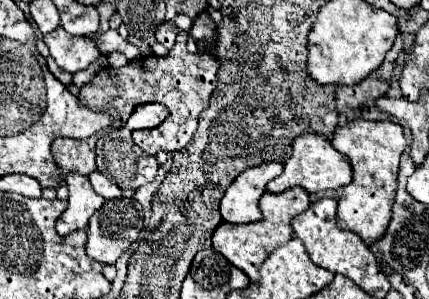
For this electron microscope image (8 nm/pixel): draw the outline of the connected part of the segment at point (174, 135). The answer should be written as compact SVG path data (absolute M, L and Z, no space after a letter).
M180 31L174 47L164 57L146 55L146 57L138 57L130 61L126 67L116 69L116 71L108 67L102 69L100 79L96 73L90 83L80 87L80 95L78 95L80 103L96 111L98 109L116 111L116 129L126 125L128 117L140 103L162 103L170 109L170 115L156 129L132 131L132 139L148 155L156 155L158 151L174 153L174 151L184 149L194 137L194 131L198 127L198 115L208 107L208 99L212 91L216 89L218 69L220 69L220 59L212 51L188 53L186 49L188 37L190 35L186 31Z

